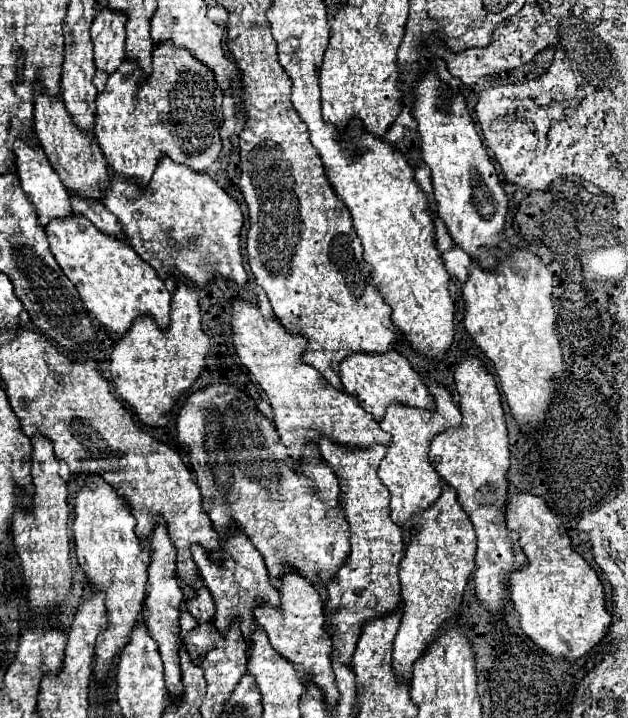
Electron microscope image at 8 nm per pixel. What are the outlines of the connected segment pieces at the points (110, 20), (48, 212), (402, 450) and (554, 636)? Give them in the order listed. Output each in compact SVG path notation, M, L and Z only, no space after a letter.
M101 8L91 26L91 40L95 50L95 66L113 72L125 58L125 20L119 10Z
M17 138L13 150L15 150L15 168L17 168L17 174L19 174L21 186L27 192L33 206L37 208L39 224L45 226L53 218L63 218L63 216L71 214L71 202L69 202L67 188L63 186L63 182L59 182L59 176L55 174L55 170L51 170L51 162L47 160L43 148L39 144L29 146L23 138Z
M421 372L419 376L435 400L435 410L391 404L385 412L385 418L381 420L381 428L385 432L389 432L393 438L389 442L389 450L383 458L383 462L379 464L377 476L383 480L383 484L387 486L389 494L391 494L391 504L389 504L391 518L399 526L411 526L411 516L415 512L425 510L439 498L443 482L441 482L439 474L435 474L435 466L431 466L429 442L433 440L435 434L447 430L447 426L461 424L461 412L455 406L451 392L441 382L433 380L429 374Z
M509 492L507 494L507 526L519 532L519 544L527 556L527 564L513 570L509 576L511 600L521 616L521 630L545 652L555 658L575 660L593 650L593 646L605 636L611 614L605 610L605 592L597 572L583 560L573 548L571 540L561 526L561 520L547 508L545 500L531 492Z

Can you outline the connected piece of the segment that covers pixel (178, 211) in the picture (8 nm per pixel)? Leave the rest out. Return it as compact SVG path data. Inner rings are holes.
M163 156L159 158L159 166L147 186L137 184L135 180L123 180L119 174L111 172L109 186L107 186L107 198L103 200L105 208L117 216L121 222L121 230L125 234L125 240L133 246L133 250L147 260L159 278L169 278L175 272L185 276L187 280L195 282L197 286L205 286L217 276L231 278L239 286L245 286L247 272L243 268L241 258L241 244L239 244L239 232L243 226L243 212L237 200L233 200L223 188L215 184L215 180L209 174L195 172L189 166L171 162L171 158Z

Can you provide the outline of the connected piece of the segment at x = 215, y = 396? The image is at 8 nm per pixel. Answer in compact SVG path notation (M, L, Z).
M213 382L187 396L185 404L177 412L177 432L181 446L189 456L189 464L197 474L203 506L213 522L213 528L223 536L227 534L229 522L239 526L265 558L271 582L275 586L279 586L279 576L285 564L295 566L311 582L315 582L315 578L321 578L327 584L329 578L335 576L351 548L347 536L349 526L337 502L337 478L313 442L305 446L303 456L297 460L297 466L291 468L287 448L279 442L275 424L259 412L255 400L249 394L223 382Z

